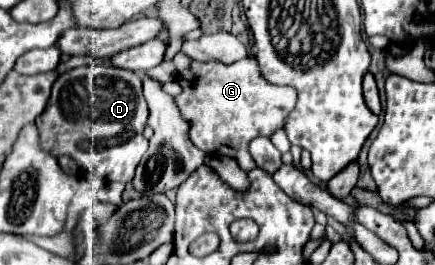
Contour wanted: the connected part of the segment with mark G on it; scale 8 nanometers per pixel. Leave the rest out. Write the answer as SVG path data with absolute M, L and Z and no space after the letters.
M248 56L242 60L224 65L218 61L192 61L186 71L178 75L182 81L182 93L174 97L182 119L190 123L192 143L210 155L226 155L236 159L236 163L250 171L256 167L250 157L248 143L256 137L272 137L278 131L288 113L294 109L296 93L292 87L274 87L262 73L257 60Z

